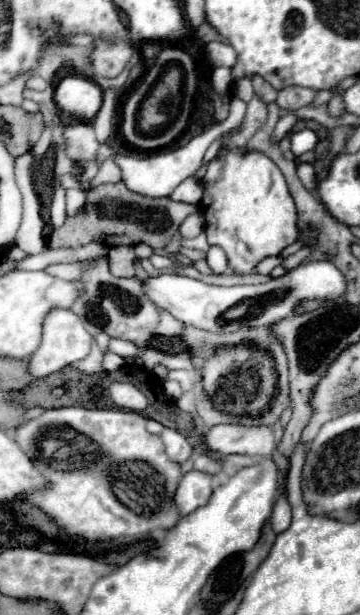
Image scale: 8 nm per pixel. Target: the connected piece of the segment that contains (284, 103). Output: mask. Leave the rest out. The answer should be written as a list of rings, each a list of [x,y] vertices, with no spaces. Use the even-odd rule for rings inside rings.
[[[289,86],[289,88],[283,88],[283,90],[279,92],[279,96],[277,96],[275,102],[277,102],[279,108],[293,112],[293,110],[299,110],[299,108],[311,104],[313,98],[315,98],[315,94],[317,94],[317,92],[311,90],[311,88]]]

